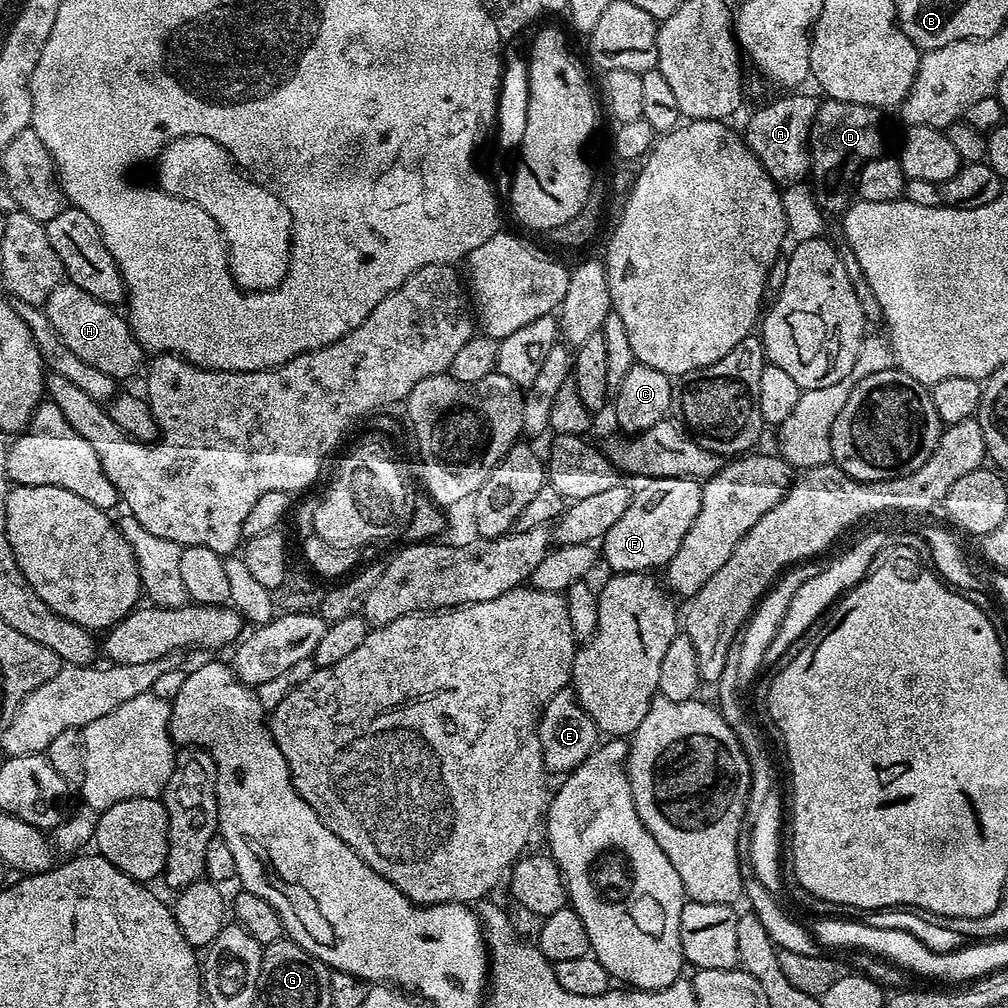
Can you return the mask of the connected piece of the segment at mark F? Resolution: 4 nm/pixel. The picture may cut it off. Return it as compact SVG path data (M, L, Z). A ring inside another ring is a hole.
M657 476L645 479L641 484L644 485L633 491L630 506L626 506L622 518L618 518L618 522L614 522L614 526L610 526L610 530L606 530L602 541L602 547L604 547L604 552L602 548L603 563L605 560L612 567L613 573L651 573L656 570L652 568L663 569L670 562L670 558L674 558L674 554L678 554L678 546L682 546L682 538L686 538L686 530L690 530L690 526L694 526L694 522L698 518L698 510L702 502L701 481L690 480L687 476L679 476L678 478Z

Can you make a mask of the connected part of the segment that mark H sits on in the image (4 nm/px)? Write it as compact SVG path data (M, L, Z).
M61 282L50 290L46 302L42 305L46 318L50 318L50 326L54 326L54 334L82 362L102 370L102 374L110 374L117 382L124 382L127 376L132 376L140 368L140 359L146 356L135 334L128 326L123 315L116 313L111 304L103 304L98 298L86 294L78 286Z

